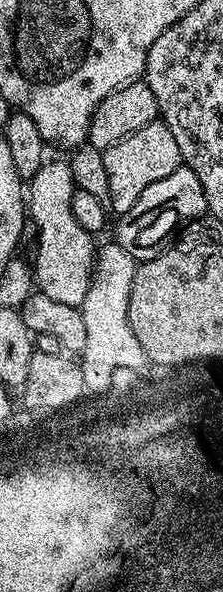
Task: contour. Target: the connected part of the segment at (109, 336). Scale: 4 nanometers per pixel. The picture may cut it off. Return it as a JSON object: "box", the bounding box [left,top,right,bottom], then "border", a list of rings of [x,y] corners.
{"box":[79,242,148,393],"border":[[[108,242],[96,251],[89,290],[81,305],[85,318],[85,346],[79,354],[79,365],[83,387],[88,393],[105,393],[113,384],[113,374],[118,368],[139,368],[148,363],[141,342],[137,342],[129,326],[129,290],[133,290],[136,267],[135,257],[117,243]]]}

